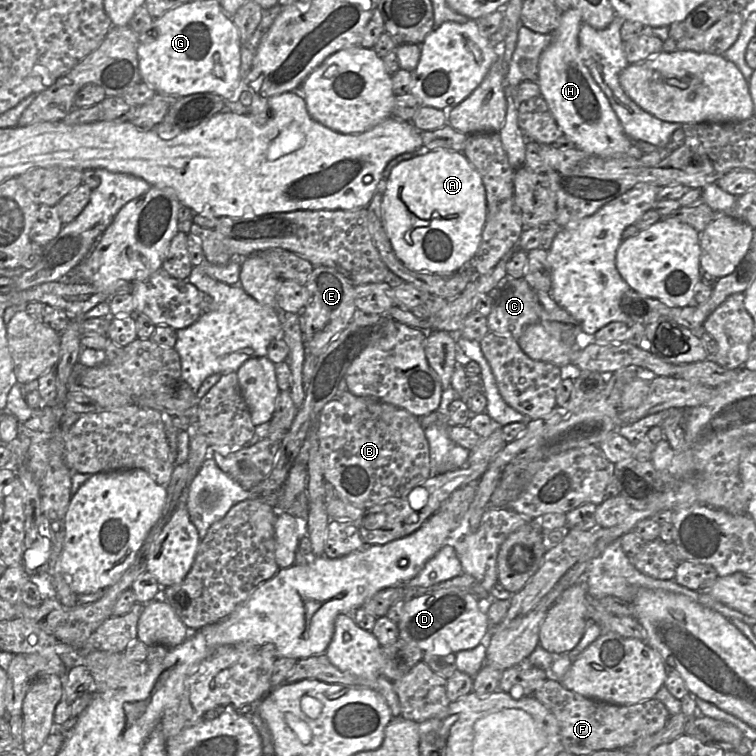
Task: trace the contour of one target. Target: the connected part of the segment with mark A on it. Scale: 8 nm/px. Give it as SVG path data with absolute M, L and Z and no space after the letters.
M438 149L402 161L389 175L382 201L386 234L396 257L408 269L432 274L454 274L476 255L487 218L482 178L462 152Z

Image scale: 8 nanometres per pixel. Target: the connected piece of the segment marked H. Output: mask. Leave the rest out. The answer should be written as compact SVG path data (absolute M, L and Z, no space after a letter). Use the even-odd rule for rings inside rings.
M569 9L561 14L552 40L539 58L537 84L553 117L563 134L570 138L575 149L599 157L628 156L632 140L613 111L606 95L595 82L579 54L579 31L583 24L581 12Z

